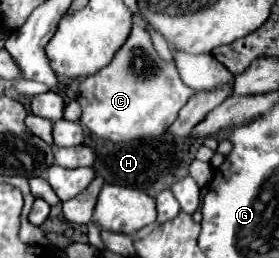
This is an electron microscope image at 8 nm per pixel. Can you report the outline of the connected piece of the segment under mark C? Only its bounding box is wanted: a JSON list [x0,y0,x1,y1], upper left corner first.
[74,23,194,143]

